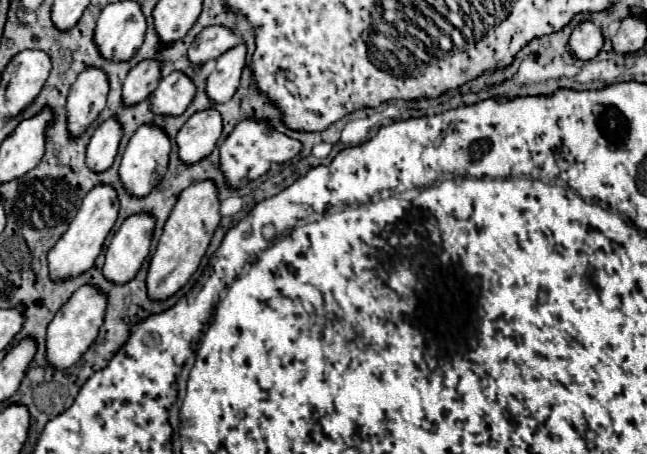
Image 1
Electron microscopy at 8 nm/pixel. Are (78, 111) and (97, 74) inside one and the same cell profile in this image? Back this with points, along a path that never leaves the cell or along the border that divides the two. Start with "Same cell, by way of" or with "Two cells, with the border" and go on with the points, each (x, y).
Same cell, by way of (83, 91)

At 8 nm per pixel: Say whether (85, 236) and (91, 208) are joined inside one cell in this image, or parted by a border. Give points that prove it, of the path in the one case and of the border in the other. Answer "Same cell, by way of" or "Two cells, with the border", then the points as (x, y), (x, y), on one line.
Same cell, by way of (83, 225)

